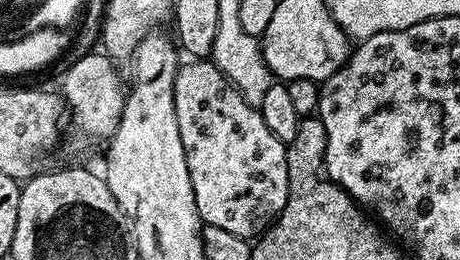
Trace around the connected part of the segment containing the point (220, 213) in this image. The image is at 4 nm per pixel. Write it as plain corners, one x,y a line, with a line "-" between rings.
189,60
175,76
175,116
179,120
179,136
183,140
183,152
187,160
187,172
191,176
191,188
195,192
197,215
205,226
224,228
235,236
256,239
269,229
283,212
289,195
289,177
285,159
286,143
280,142
263,124
258,107
247,104
243,96
219,72
211,60

